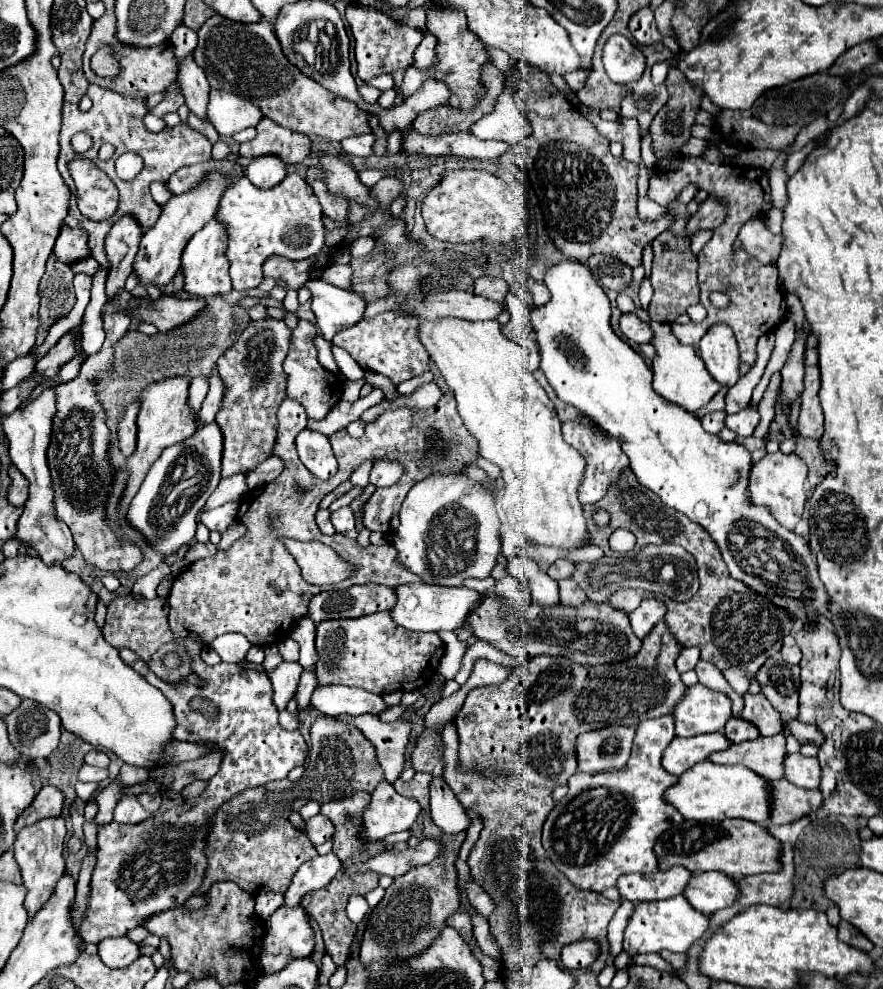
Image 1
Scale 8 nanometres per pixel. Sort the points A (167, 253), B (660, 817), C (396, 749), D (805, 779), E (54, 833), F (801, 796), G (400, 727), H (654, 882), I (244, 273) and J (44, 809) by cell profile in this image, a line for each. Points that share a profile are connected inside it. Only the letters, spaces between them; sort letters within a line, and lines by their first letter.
A
B
C G
D
E
F
H
I
J

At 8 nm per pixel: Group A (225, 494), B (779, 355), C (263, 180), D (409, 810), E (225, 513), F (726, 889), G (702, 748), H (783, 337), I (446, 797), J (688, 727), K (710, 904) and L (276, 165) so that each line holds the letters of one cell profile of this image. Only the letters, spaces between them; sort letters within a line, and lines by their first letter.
A
B H
C L
D
E
F K
G
I
J

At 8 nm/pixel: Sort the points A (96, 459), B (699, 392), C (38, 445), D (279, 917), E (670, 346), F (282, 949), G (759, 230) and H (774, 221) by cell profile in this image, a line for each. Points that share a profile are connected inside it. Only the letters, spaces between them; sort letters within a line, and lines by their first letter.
A
B E
C
D F
G
H

